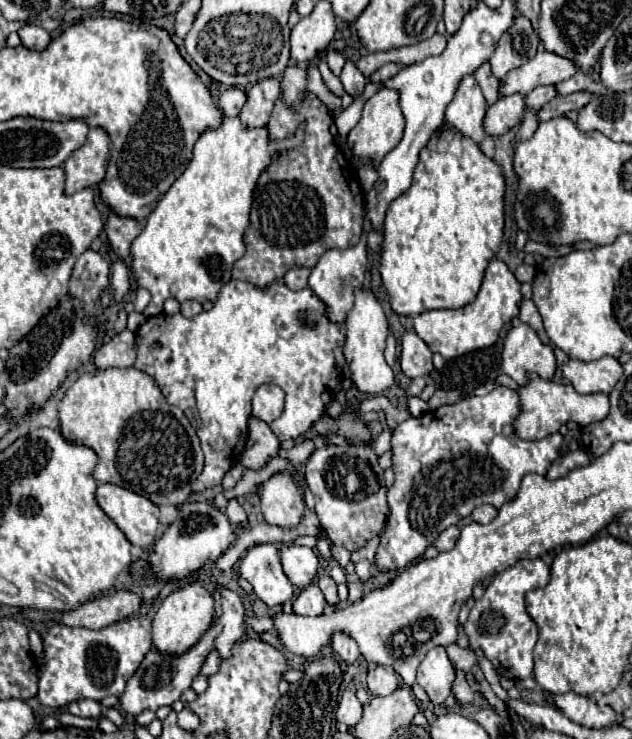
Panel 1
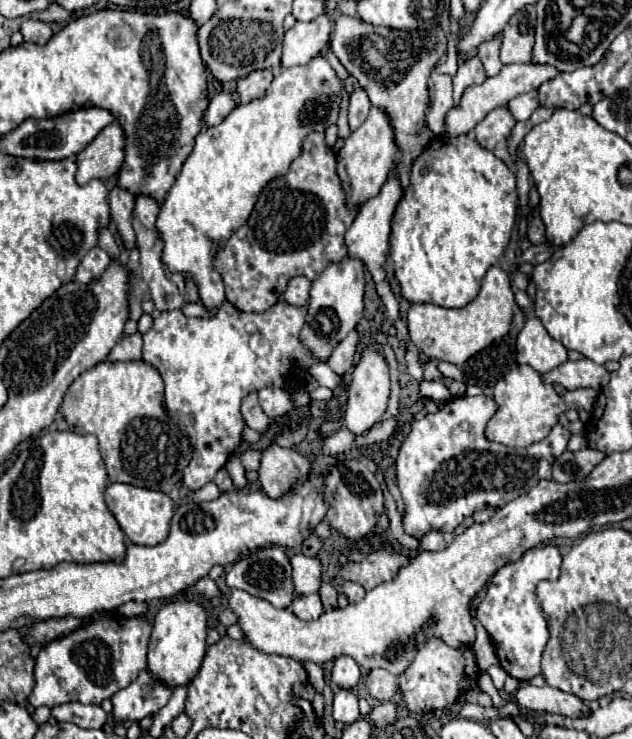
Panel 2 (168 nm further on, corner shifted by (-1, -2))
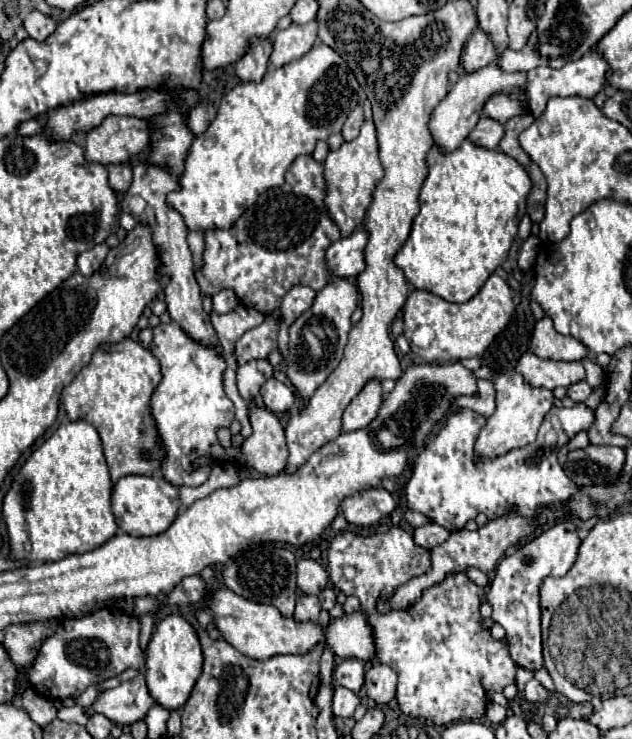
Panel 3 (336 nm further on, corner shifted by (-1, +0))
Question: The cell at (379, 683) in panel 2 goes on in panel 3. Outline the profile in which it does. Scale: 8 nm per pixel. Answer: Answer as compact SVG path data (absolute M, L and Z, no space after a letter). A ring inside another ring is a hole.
M373 663L371 669L365 673L365 689L375 703L389 703L395 697L397 673L389 665Z

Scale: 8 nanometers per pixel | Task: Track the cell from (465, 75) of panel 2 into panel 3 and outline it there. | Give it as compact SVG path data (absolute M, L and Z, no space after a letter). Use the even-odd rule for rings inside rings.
M479 29L467 39L467 45L461 55L461 65L465 71L477 71L495 61L495 53L497 51L493 51L493 41L489 39L489 35L485 35L485 31Z

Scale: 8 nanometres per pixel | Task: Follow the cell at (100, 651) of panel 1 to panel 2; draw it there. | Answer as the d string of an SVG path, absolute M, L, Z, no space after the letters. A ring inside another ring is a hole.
M107 615L103 619L91 621L89 625L53 639L43 645L37 661L35 661L35 687L29 695L29 703L33 707L55 707L71 701L79 701L83 705L99 705L103 699L109 699L113 693L129 685L137 679L139 671L147 667L147 643L151 635L151 623L143 617L121 617L121 615Z

